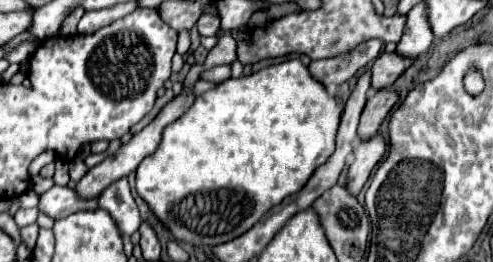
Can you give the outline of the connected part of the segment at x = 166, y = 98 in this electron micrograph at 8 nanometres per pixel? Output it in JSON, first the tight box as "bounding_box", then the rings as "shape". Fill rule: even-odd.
{"bounding_box":[130,89,174,134],"shape":[[[172,89],[166,90],[165,94],[161,97],[158,97],[156,99],[155,105],[153,109],[136,125],[134,125],[130,129],[130,133],[135,134],[139,131],[141,131],[145,126],[147,126],[153,119],[157,116],[157,114],[160,112],[161,108],[165,106],[170,100],[173,99],[174,93]]]}

